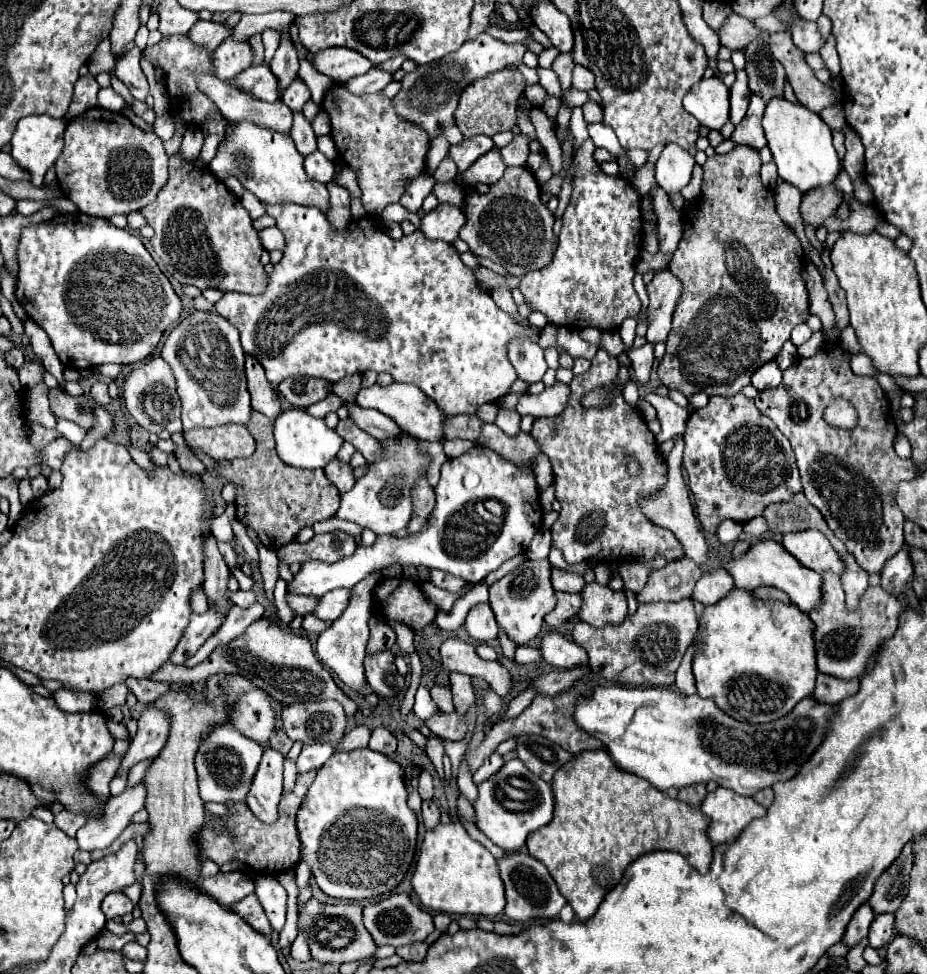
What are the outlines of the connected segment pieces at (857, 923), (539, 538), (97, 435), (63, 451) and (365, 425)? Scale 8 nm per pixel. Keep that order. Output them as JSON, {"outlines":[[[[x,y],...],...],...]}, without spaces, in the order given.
{"outlines":[[[[866,901],[860,905],[860,909],[856,909],[852,921],[848,923],[844,933],[844,943],[848,943],[848,947],[854,947],[860,939],[868,937],[868,927],[872,919],[874,919],[874,911],[872,907],[868,907],[868,901]]],[[[538,531],[526,551],[526,555],[530,559],[546,559],[548,551],[550,551],[550,531]]],[[[96,407],[94,411],[96,415],[96,421],[94,421],[94,427],[86,433],[84,441],[80,443],[80,447],[84,447],[84,451],[88,447],[92,447],[92,443],[96,443],[96,439],[104,439],[108,437],[112,431],[114,431],[114,423],[112,423],[112,415],[104,409],[104,407]]],[[[56,438],[50,442],[40,453],[42,463],[52,470],[59,470],[65,455],[72,449],[73,444],[66,438]]],[[[344,403],[344,407],[348,409],[348,415],[354,419],[354,423],[358,427],[362,427],[362,431],[368,431],[376,439],[396,437],[396,435],[402,433],[402,429],[390,417],[382,415],[380,411],[362,409],[356,403]]]]}

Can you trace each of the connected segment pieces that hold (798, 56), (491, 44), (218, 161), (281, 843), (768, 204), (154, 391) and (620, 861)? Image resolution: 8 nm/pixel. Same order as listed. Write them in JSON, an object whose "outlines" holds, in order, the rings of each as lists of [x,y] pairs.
{"outlines":[[[[788,31],[772,33],[766,43],[772,47],[772,55],[786,69],[786,79],[804,107],[820,113],[824,107],[834,105],[834,91],[814,77],[814,71],[804,61],[804,53],[792,43]]],[[[482,33],[480,37],[466,41],[458,51],[446,55],[444,59],[440,59],[436,63],[422,65],[414,73],[406,73],[406,77],[402,79],[402,89],[394,97],[396,111],[402,119],[406,119],[414,125],[420,125],[426,133],[430,133],[430,137],[440,135],[440,131],[444,129],[446,139],[452,145],[462,143],[464,137],[462,137],[460,129],[456,127],[454,111],[458,107],[458,99],[460,99],[460,93],[464,91],[464,87],[470,85],[474,79],[484,77],[492,71],[500,71],[508,65],[516,65],[525,78],[526,86],[539,83],[536,70],[529,68],[522,62],[524,53],[526,53],[526,47],[520,43],[512,43],[512,45],[502,43],[494,37],[490,37],[488,33]]],[[[250,119],[230,121],[230,127],[232,127],[232,133],[224,137],[224,141],[220,143],[216,151],[216,157],[208,165],[210,171],[216,175],[216,179],[224,181],[228,175],[234,175],[264,205],[294,201],[298,205],[318,207],[320,211],[328,213],[330,209],[328,189],[326,185],[308,179],[302,167],[304,157],[296,151],[294,139],[290,135],[280,135],[280,131],[260,127],[258,123],[252,123]]],[[[310,771],[306,775],[298,775],[296,787],[292,793],[284,793],[282,801],[280,801],[280,817],[274,825],[266,825],[260,819],[256,819],[256,815],[252,815],[252,811],[246,807],[246,803],[228,803],[230,807],[230,817],[222,817],[230,831],[216,835],[208,825],[204,825],[204,829],[200,831],[198,843],[200,843],[200,853],[204,859],[212,859],[218,865],[224,865],[230,859],[242,861],[246,865],[250,865],[254,871],[258,873],[266,873],[266,875],[276,875],[282,873],[290,867],[294,867],[298,863],[298,847],[300,847],[300,839],[298,839],[298,829],[296,829],[296,811],[308,791],[308,787],[314,781],[316,771]]],[[[736,145],[730,153],[726,155],[714,155],[708,157],[704,169],[704,183],[702,183],[702,195],[692,203],[694,205],[694,215],[690,211],[684,211],[684,235],[680,239],[680,245],[670,261],[670,271],[672,275],[676,275],[680,281],[684,281],[684,295],[680,297],[680,303],[676,305],[676,311],[672,315],[672,331],[670,337],[666,341],[666,355],[658,365],[658,377],[660,381],[668,387],[668,389],[676,389],[680,393],[684,393],[686,397],[692,397],[694,393],[706,393],[706,395],[720,395],[720,397],[732,397],[736,395],[742,387],[750,385],[750,377],[752,373],[762,367],[764,363],[772,361],[778,351],[782,349],[782,345],[790,339],[790,331],[804,323],[808,319],[808,291],[802,279],[802,267],[804,267],[804,253],[800,247],[798,237],[788,231],[788,227],[784,227],[782,219],[776,213],[776,205],[772,199],[772,191],[766,189],[760,181],[760,155],[758,151],[754,151],[752,147],[746,145]]],[[[152,357],[138,369],[134,369],[124,381],[124,403],[130,415],[150,433],[160,433],[162,429],[176,433],[182,431],[180,421],[180,397],[176,393],[176,379],[162,357]]],[[[602,749],[584,751],[576,755],[570,763],[566,763],[560,771],[556,771],[552,791],[556,795],[554,819],[546,827],[528,835],[526,847],[534,859],[546,865],[560,893],[572,905],[578,921],[588,921],[596,913],[604,895],[620,883],[626,867],[644,853],[676,851],[684,855],[688,865],[700,873],[706,873],[710,867],[714,851],[714,845],[706,833],[710,819],[704,817],[704,813],[698,807],[670,799],[662,791],[652,787],[646,779],[618,769],[608,757],[608,753]]]]}

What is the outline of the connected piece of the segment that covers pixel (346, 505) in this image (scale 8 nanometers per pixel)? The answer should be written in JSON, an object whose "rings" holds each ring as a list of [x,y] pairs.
{"rings":[[[404,433],[404,439],[394,439],[392,443],[380,443],[384,455],[376,463],[368,463],[368,471],[356,481],[356,485],[342,495],[338,519],[358,523],[364,529],[374,531],[376,535],[392,535],[400,529],[406,529],[412,519],[412,497],[410,491],[416,485],[420,475],[426,475],[428,459],[418,453],[416,437]]]}

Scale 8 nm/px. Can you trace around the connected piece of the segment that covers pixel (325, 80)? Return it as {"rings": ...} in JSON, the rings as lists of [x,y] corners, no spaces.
{"rings":[[[298,51],[299,70],[298,77],[302,78],[310,90],[311,99],[320,104],[326,94],[326,91],[333,85],[332,79],[316,71],[314,67],[306,60],[303,53]]]}

